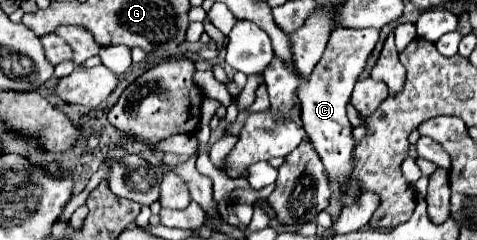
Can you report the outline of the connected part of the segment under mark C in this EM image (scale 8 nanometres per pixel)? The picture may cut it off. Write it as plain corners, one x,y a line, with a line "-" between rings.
338,27
330,35
330,45
322,57
322,61
316,65
314,73
310,75
310,81
302,81
300,89
300,101
302,101
302,121
304,129
310,135
314,149
318,151
328,177
332,181
340,183
340,191
356,203
360,199
360,185
354,181
354,147
356,141
352,137
352,125
346,117
346,103
350,99
350,93
364,71
376,43
380,39
380,29
368,27
368,29
350,29
350,27

